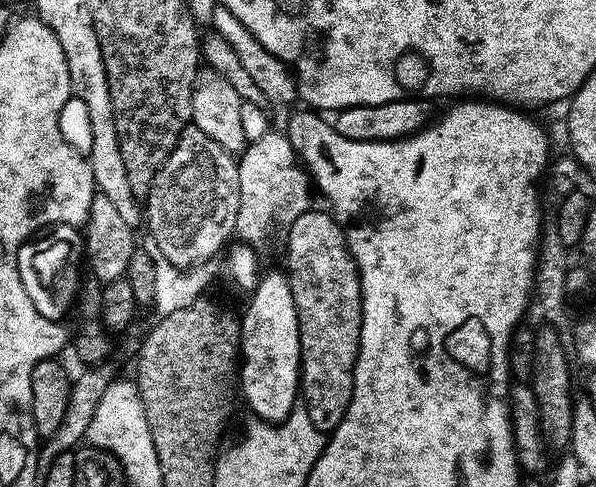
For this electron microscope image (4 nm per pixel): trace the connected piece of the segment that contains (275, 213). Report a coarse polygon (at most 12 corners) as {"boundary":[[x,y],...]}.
{"boundary":[[249,141],[238,163],[235,235],[261,246],[311,209],[312,182],[289,146]]}

